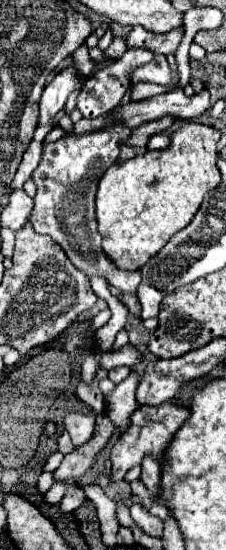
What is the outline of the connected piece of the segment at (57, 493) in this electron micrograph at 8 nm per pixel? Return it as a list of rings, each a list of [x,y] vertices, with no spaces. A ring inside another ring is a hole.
[[[56,481],[45,494],[44,500],[49,505],[59,504],[67,488],[69,488],[72,485],[76,484]]]

